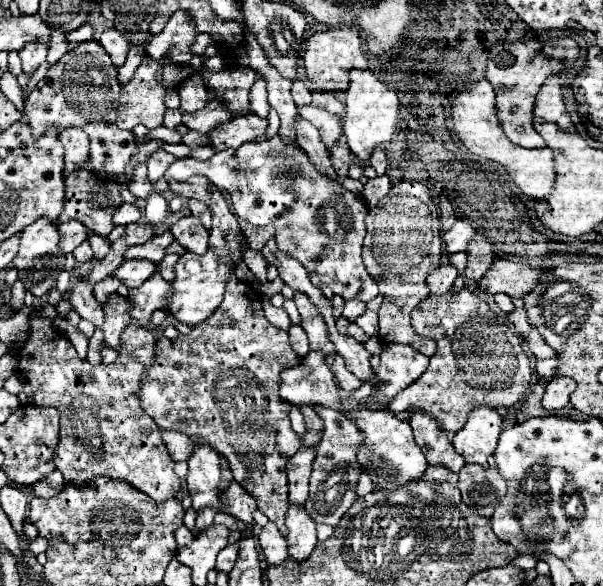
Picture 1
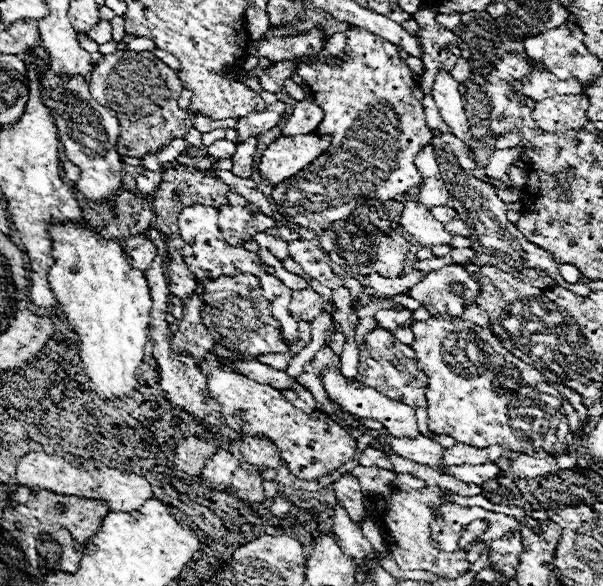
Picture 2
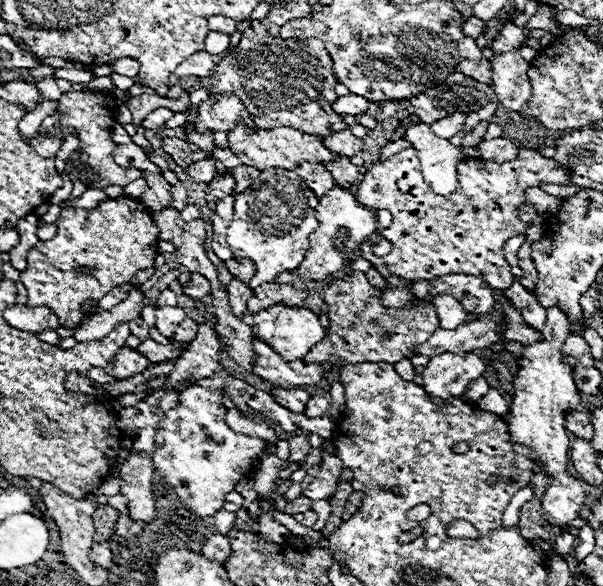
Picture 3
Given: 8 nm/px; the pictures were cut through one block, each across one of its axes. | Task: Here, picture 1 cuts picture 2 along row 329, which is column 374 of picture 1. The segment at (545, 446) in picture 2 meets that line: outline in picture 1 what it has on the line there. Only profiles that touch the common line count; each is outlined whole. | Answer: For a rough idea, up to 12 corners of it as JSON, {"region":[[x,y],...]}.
{"region":[[352,410],[376,490],[418,480],[426,456],[408,420]]}

